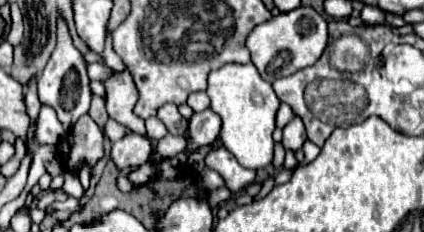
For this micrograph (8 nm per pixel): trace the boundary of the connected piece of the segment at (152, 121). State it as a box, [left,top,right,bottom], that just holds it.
[146,117,168,141]

